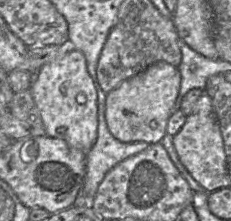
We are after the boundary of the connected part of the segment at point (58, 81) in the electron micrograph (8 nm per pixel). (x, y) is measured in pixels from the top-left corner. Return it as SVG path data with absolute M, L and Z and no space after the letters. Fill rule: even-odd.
M73 49L46 65L35 74L30 87L46 135L64 140L85 156L94 145L98 130L97 92L87 70L84 54Z

